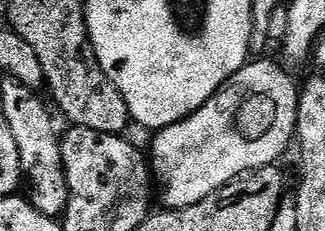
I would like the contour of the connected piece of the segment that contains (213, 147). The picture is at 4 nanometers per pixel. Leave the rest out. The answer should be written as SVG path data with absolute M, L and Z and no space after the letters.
M266 60L247 61L246 65L240 68L240 72L233 74L197 112L155 133L154 145L150 147L148 154L152 159L152 178L156 183L157 193L159 195L162 193L161 205L165 207L165 209L179 210L180 208L188 208L192 204L200 204L200 200L212 196L212 192L216 192L222 186L227 186L227 184L233 182L235 178L243 177L249 174L251 170L259 170L265 166L275 165L275 163L279 161L277 158L280 157L289 146L291 149L292 143L294 142L294 129L296 128L296 108L298 107L299 87L296 85L296 82L294 86L293 80L286 75L285 68L287 69L287 67L285 65L282 65L282 67L277 66L274 62L262 61Z

